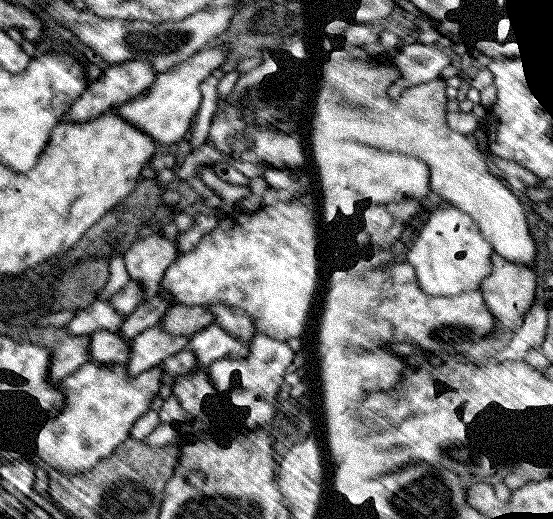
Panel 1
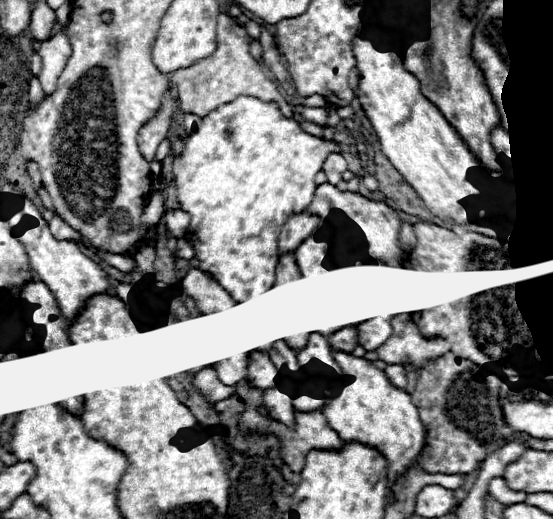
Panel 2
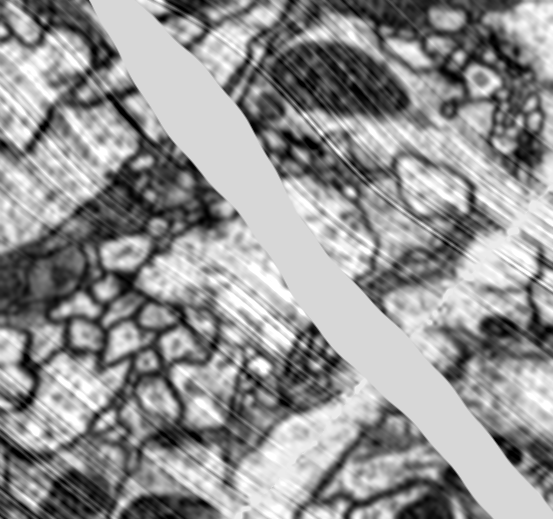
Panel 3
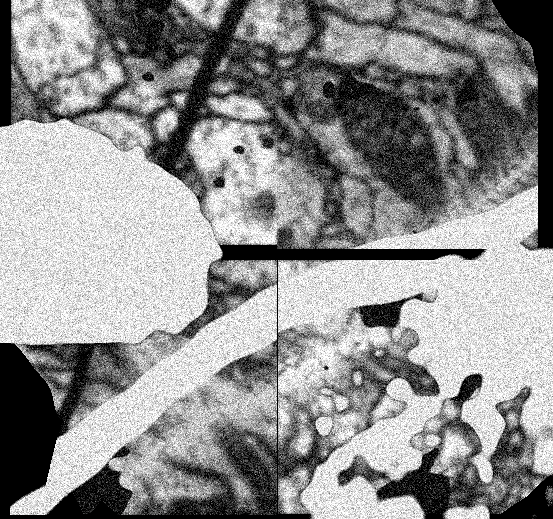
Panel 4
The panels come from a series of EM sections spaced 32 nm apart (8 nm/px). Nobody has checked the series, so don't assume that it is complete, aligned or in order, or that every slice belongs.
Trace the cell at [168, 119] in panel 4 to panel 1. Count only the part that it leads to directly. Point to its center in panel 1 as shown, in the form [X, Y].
[108, 348]

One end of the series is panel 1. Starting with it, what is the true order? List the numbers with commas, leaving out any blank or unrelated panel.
1, 3, 2, 4

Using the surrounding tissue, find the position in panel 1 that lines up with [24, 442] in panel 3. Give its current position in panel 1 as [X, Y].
[63, 453]

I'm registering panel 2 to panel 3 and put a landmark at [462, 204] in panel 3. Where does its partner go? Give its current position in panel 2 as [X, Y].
[202, 5]

